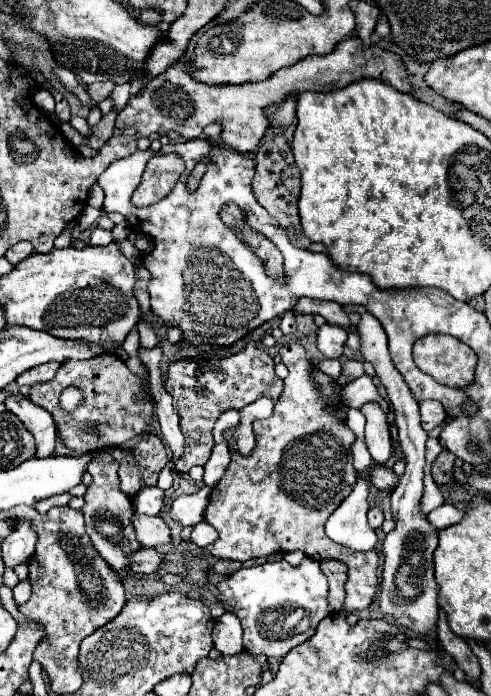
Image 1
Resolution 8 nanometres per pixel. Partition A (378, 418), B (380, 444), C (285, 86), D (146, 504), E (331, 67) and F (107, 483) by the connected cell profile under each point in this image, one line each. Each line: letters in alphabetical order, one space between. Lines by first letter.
A B
C E
D
F

